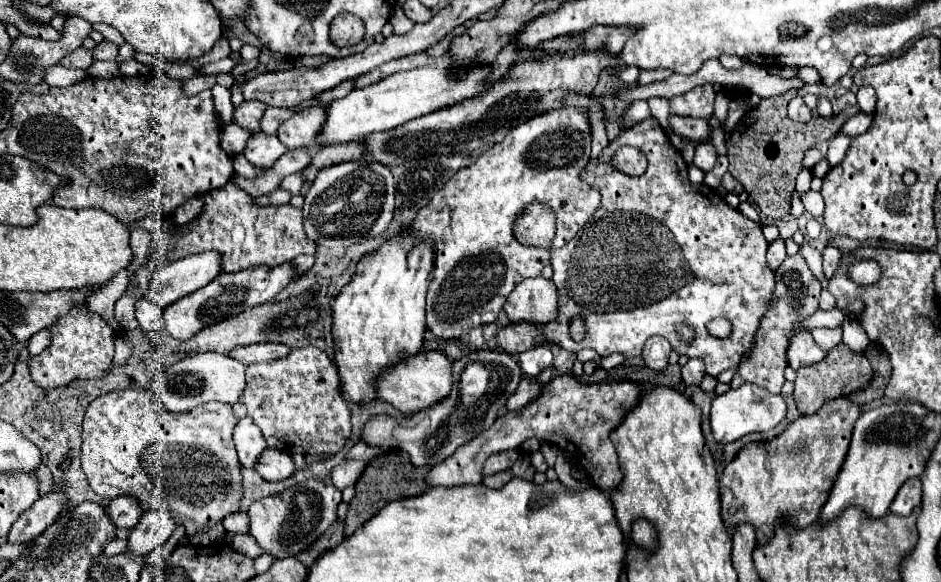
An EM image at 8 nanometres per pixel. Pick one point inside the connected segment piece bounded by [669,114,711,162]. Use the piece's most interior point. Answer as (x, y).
(694, 131)

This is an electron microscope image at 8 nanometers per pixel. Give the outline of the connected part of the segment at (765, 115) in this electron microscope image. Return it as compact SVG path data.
M781 96L765 98L759 106L747 112L737 130L727 138L729 172L735 180L745 186L751 200L771 220L787 220L791 216L791 196L795 190L795 178L803 170L803 158L809 148L831 140L839 128L860 109L857 105L847 106L833 118L817 118L807 124L793 122L787 114L781 114Z

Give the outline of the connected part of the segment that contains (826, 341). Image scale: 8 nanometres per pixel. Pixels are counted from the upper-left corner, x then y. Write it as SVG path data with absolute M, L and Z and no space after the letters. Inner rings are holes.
M815 328L811 330L815 342L827 352L841 342L841 328Z

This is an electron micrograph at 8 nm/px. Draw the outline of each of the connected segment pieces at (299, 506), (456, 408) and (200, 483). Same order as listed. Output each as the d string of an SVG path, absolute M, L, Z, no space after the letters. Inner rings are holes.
M309 478L303 480L297 486L291 486L275 496L259 498L249 506L249 518L251 518L251 536L259 542L259 546L267 554L275 554L275 558L287 558L287 556L297 556L303 552L307 546L311 546L337 518L337 506L341 504L341 492L335 490L333 486L325 486L321 480Z
M503 350L473 352L467 358L455 360L455 364L453 364L453 390L445 398L443 404L435 404L435 408L431 408L427 412L419 412L419 414L403 416L403 418L377 416L371 422L367 422L367 426L363 430L363 440L367 444L371 444L371 446L405 450L411 456L413 466L431 466L433 468L435 464L439 464L445 458L449 458L451 454L455 454L455 450L459 446L467 444L469 440L473 440L477 434L481 434L483 430L487 430L495 422L497 410L505 406L507 398L515 392L515 388L521 382L521 366L517 366L517 364L519 362L511 354L507 354ZM469 362L479 362L479 364L483 364L487 368L489 386L487 386L485 394L473 406L463 406L459 380L461 380L461 372L465 370L465 366ZM407 438L411 438L411 440L407 440Z
M115 390L109 394L103 394L99 398L95 398L87 412L85 412L85 420L83 420L83 446L81 446L81 470L87 476L87 482L91 486L91 490L99 496L105 498L117 498L117 496L133 496L137 498L137 504L143 508L143 512L151 512L151 510L169 510L173 520L185 528L185 534L197 534L203 532L211 526L215 526L217 522L223 522L225 516L239 512L241 506L241 498L243 498L243 488L241 488L241 462L237 458L237 450L235 450L235 442L233 442L233 430L237 426L239 418L233 414L233 406L231 404L221 404L221 402L207 402L203 406L197 406L193 410L187 412L169 412L163 402L159 402L159 398L149 390Z

